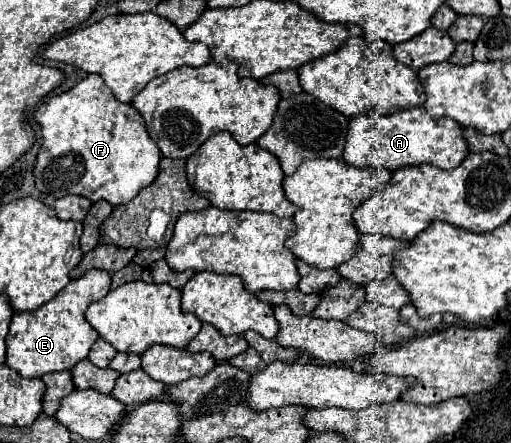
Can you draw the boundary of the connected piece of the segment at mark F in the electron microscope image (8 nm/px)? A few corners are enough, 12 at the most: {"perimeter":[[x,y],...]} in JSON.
{"perimeter":[[87,75],[41,103],[35,187],[129,203],[161,153]]}

